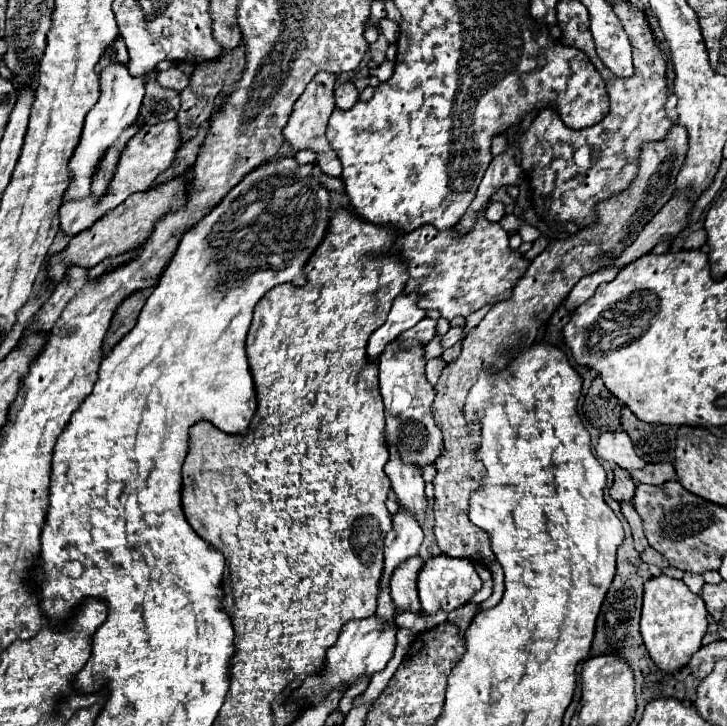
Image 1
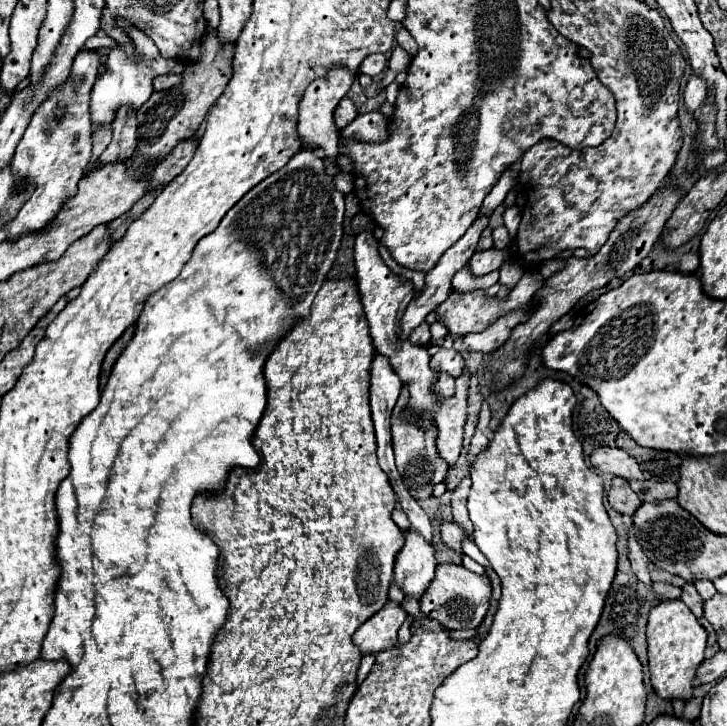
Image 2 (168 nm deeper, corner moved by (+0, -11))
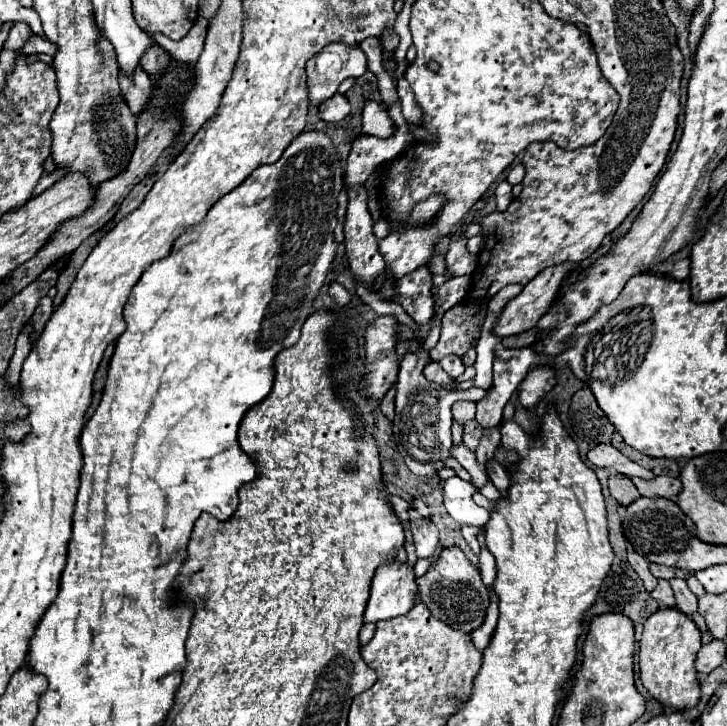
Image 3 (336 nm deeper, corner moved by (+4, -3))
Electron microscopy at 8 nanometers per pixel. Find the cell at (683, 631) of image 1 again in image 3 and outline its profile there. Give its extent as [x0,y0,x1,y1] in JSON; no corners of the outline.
[639,607,701,709]

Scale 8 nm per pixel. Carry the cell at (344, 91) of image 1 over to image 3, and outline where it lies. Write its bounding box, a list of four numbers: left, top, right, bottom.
[319,93,349,123]

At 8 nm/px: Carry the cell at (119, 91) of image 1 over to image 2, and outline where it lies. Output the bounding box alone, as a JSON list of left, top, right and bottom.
[91,21,183,127]

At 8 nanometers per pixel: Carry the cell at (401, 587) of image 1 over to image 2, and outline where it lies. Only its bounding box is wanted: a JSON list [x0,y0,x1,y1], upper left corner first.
[395,531,437,599]

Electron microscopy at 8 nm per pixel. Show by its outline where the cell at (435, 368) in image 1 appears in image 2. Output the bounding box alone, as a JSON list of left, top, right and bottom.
[435,373,455,397]

